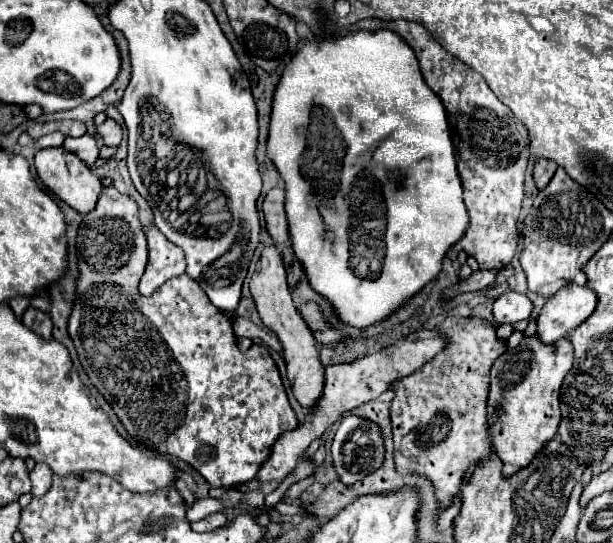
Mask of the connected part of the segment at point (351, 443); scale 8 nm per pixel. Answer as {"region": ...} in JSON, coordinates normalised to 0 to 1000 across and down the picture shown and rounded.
{"region":[[[561,766],[542,814],[542,843],[555,884],[564,891],[577,891],[594,877],[607,873],[623,858],[623,847],[626,847],[626,810],[623,810],[620,788],[610,777],[584,766]]]}

